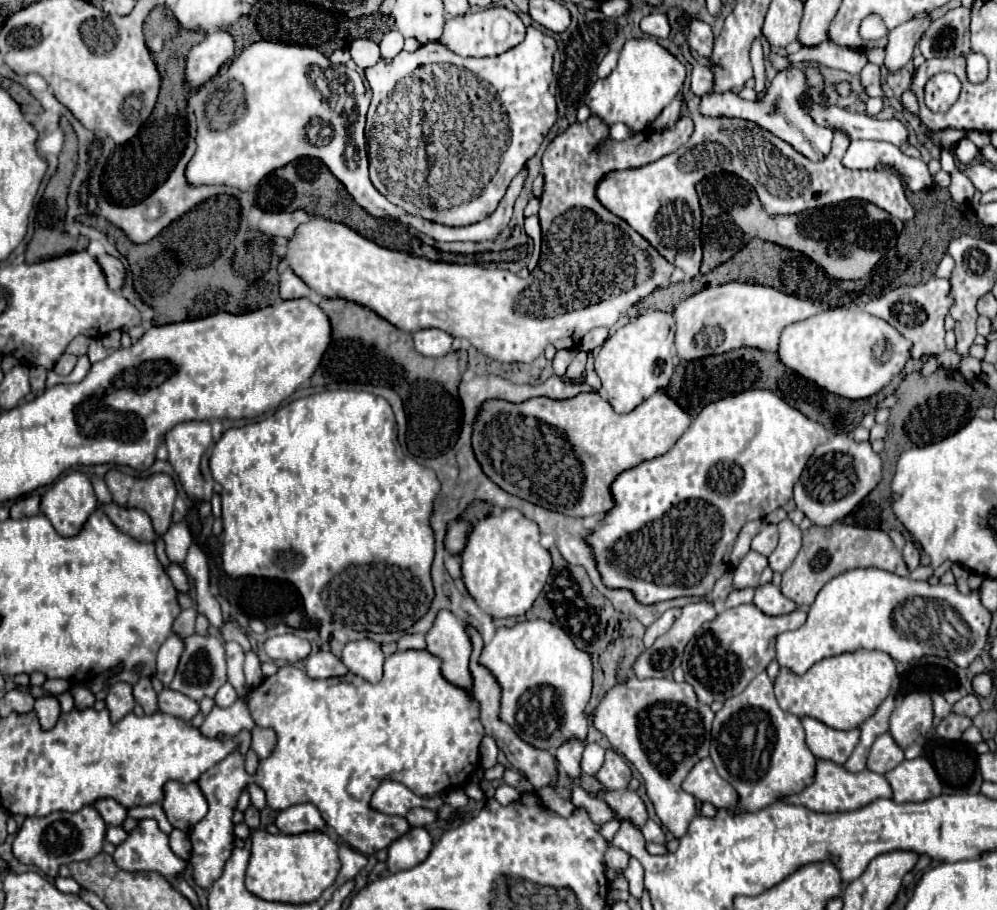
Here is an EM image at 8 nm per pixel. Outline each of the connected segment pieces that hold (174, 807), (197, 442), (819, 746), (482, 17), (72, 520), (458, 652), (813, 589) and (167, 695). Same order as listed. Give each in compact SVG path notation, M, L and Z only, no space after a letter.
M168 781L164 787L164 801L162 801L164 813L168 821L182 831L190 831L198 821L206 817L208 803L202 795L202 789L198 783L178 783Z
M190 421L176 425L164 437L168 447L168 461L180 477L180 483L190 499L209 502L214 494L213 485L204 480L200 472L200 459L212 443L208 421Z
M804 717L802 727L806 731L806 745L816 759L830 759L842 765L858 745L858 729L838 731L812 717Z
M490 7L490 9L448 19L440 43L444 43L448 49L452 49L462 57L488 57L488 55L500 55L508 51L510 47L522 43L524 37L526 37L526 25L522 23L518 13L506 7Z
M78 471L58 479L40 501L40 513L44 513L54 529L64 537L76 535L96 507L98 501L92 483Z
M438 611L432 629L426 633L428 651L442 659L442 675L458 687L472 687L468 661L472 643L466 633L466 625L452 611Z
M834 523L830 527L812 525L808 531L804 531L804 543L798 557L782 573L780 589L798 607L808 607L810 603L814 603L826 579L834 579L834 575L842 575L842 571L850 571L854 567L876 567L900 577L908 575L908 567L902 559L902 553L894 547L894 543L884 531L842 523Z
M168 687L158 693L158 709L162 713L180 717L184 721L190 721L200 711L200 707L198 707L198 703L194 699L182 695L180 691L172 691Z

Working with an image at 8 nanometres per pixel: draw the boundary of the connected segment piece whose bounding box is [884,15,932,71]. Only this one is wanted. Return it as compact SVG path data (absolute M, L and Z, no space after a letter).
M920 15L890 31L888 35L890 43L886 47L886 61L884 61L888 71L900 71L912 59L914 45L920 41L920 37L930 25L932 25L930 15Z

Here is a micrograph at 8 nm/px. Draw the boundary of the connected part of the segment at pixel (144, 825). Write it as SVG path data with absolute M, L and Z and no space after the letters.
M142 819L132 833L116 847L114 861L124 871L156 871L168 881L186 867L168 845L168 835L160 831L156 819Z

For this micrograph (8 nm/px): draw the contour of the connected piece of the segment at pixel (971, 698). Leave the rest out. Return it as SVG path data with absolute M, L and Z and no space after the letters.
M966 695L962 697L956 705L954 705L954 713L956 715L966 715L966 717L976 717L980 713L980 703L978 703L978 697L976 695Z

